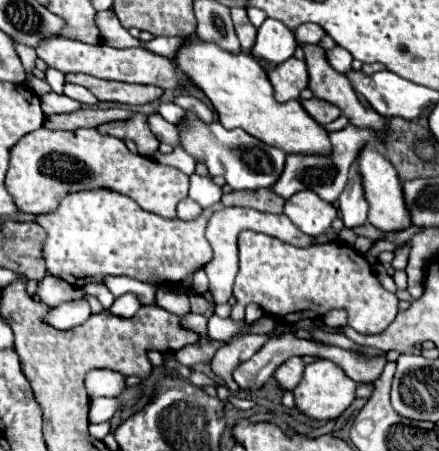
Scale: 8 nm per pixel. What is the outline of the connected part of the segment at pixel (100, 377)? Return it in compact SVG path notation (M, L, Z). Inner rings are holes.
M91 370L85 378L85 388L91 400L95 398L117 398L123 388L123 376L111 370Z

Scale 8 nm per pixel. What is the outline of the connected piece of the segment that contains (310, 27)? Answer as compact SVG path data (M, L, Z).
M301 24L299 28L295 28L295 36L297 36L297 42L307 42L307 44L317 44L323 36L325 36L325 30L317 24Z

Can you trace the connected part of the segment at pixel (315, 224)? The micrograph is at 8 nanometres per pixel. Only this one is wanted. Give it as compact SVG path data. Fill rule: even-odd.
M301 190L293 194L287 200L283 212L299 230L309 236L323 234L337 216L337 208L313 194L313 190Z

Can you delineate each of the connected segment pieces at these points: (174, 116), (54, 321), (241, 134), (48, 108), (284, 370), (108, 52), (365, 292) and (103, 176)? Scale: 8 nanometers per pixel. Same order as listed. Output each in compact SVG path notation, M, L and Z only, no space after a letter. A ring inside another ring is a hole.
M159 102L159 114L167 118L171 124L175 124L183 116L183 108L179 108L173 102Z
M71 300L71 302L63 302L55 308L51 308L51 312L47 314L45 320L51 326L57 326L59 330L69 330L73 326L83 324L89 316L91 316L91 308L85 300Z
M185 110L181 124L177 126L179 146L189 152L197 162L203 162L211 176L223 176L233 190L259 190L275 184L279 174L283 172L285 152L273 146L265 146L265 142L257 142L251 134L241 128L227 130L221 122L201 122L199 116L191 110Z
M47 92L45 96L41 96L41 108L43 112L49 114L61 114L61 112L73 112L79 110L81 104L67 98L65 94L55 94L55 92Z
M289 358L275 370L275 380L283 390L293 390L305 370L305 362L301 358Z
M49 38L45 42L41 42L41 46L37 46L37 56L49 66L55 68L63 74L91 74L95 78L103 78L103 80L119 80L119 82L133 82L133 84L153 84L159 86L163 90L179 90L179 76L177 76L177 66L167 60L161 58L159 54L153 54L145 48L125 48L125 50L117 50L111 48L107 44L101 42L101 46L89 46L83 42L73 42L69 38Z
M247 230L239 236L239 271L233 286L237 304L231 318L243 322L245 306L251 302L259 304L267 314L285 318L287 324L301 318L321 318L333 308L345 308L351 328L361 334L379 334L397 316L397 296L387 292L371 270L371 264L355 248L351 248L349 256L349 246L337 240L297 248L279 238Z
M133 114L129 120L99 124L97 130L79 128L65 132L39 128L35 132L29 132L17 142L17 146L13 146L9 170L5 176L5 188L13 196L15 204L23 212L31 214L47 214L49 210L55 210L61 198L65 198L67 194L103 186L133 198L147 212L173 218L179 200L187 196L189 176L179 172L177 168L161 166L155 160L145 158L151 156L158 147L159 140L151 134L147 118L143 114ZM123 140L133 140L139 154L143 156L131 154Z

